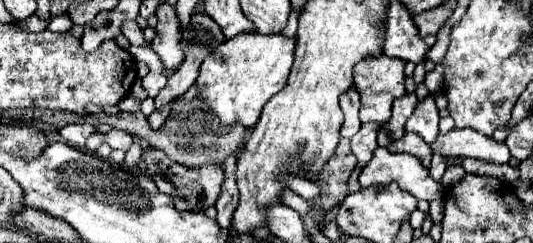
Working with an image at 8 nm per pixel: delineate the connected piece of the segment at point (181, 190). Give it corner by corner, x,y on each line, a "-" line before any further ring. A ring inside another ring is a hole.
146,148
142,154
142,160
148,166
148,174
152,174
152,180
156,186
168,194
174,200
176,210
184,212
206,212
210,206
216,204
220,192
222,192
222,182
224,182
224,172
220,166
202,166
202,168
186,168
176,162
172,162
162,150
156,148

